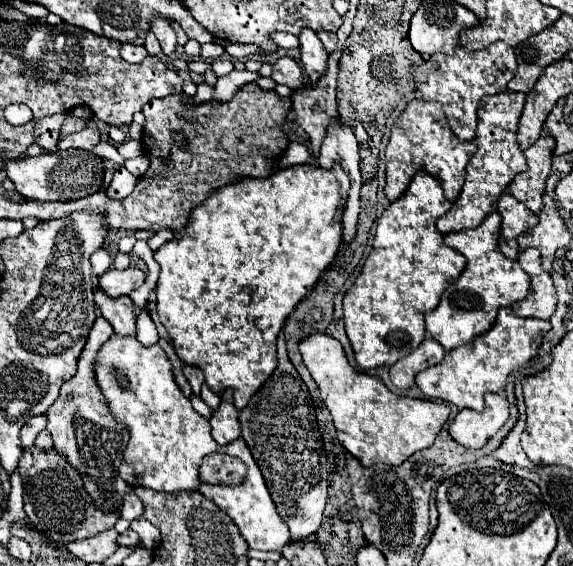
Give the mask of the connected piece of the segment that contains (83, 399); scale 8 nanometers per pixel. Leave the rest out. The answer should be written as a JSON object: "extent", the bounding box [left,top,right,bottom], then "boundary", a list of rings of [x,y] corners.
{"extent":[47,317,131,509],"boundary":[[[97,317],[93,323],[85,347],[77,361],[77,373],[65,381],[59,389],[57,401],[47,411],[47,431],[53,435],[55,449],[65,455],[67,463],[73,465],[85,481],[87,493],[103,509],[121,509],[123,495],[131,491],[127,483],[119,477],[119,465],[123,459],[123,449],[129,441],[129,429],[121,425],[109,411],[109,403],[99,389],[95,375],[95,361],[101,345],[113,335],[111,325]]]}

